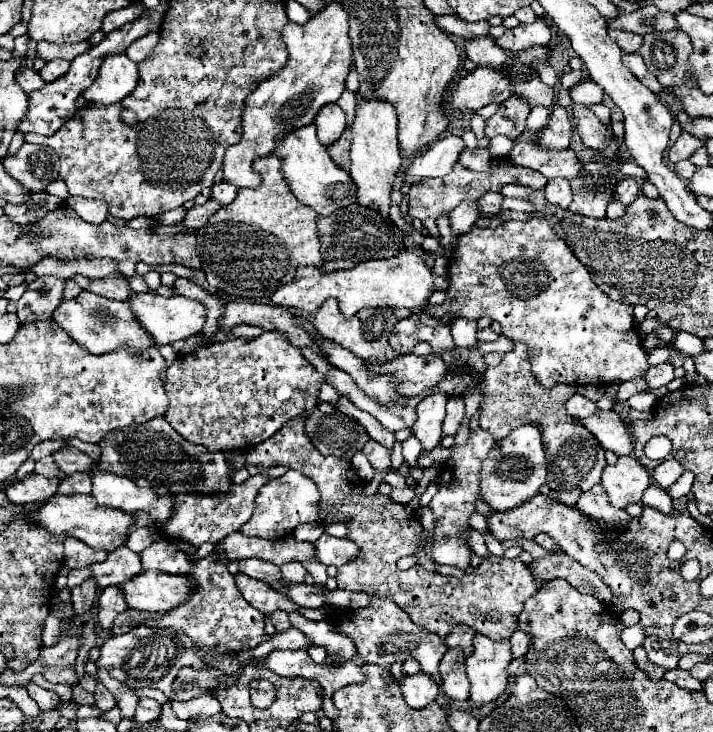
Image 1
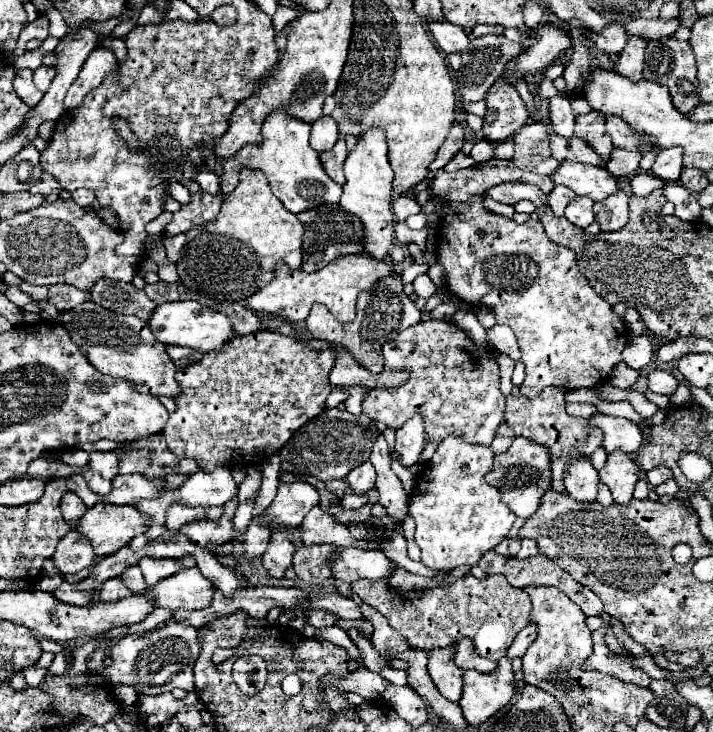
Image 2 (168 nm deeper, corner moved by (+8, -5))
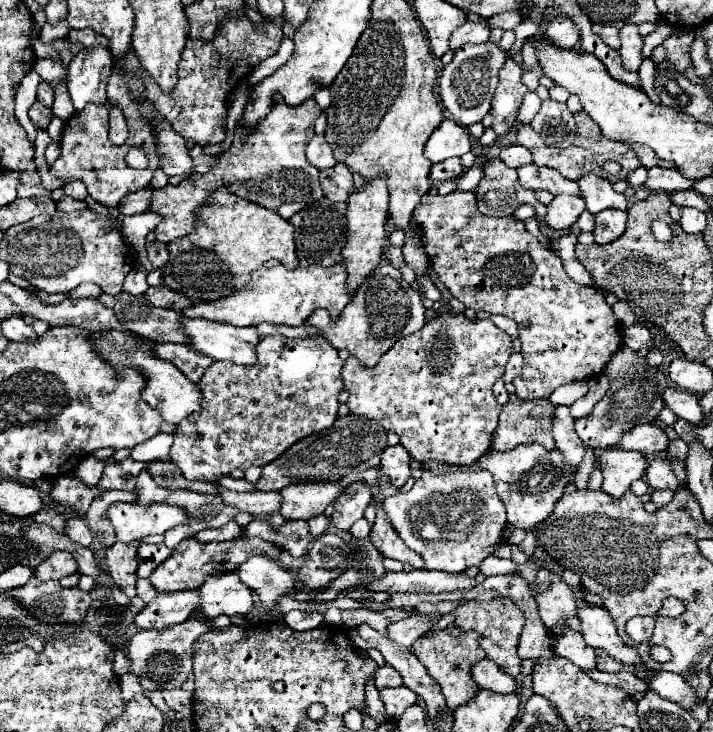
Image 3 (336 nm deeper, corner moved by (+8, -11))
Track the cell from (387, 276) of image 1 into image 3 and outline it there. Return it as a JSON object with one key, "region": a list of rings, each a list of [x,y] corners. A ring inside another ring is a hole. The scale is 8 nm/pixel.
{"region":[[[266,261],[262,267],[258,267],[252,273],[252,279],[242,287],[232,291],[228,297],[224,299],[216,299],[216,301],[202,301],[196,303],[188,309],[182,309],[182,315],[188,315],[188,319],[194,317],[204,317],[210,321],[224,321],[230,325],[238,325],[238,327],[246,327],[246,325],[258,325],[258,323],[274,323],[274,325],[300,325],[304,319],[308,319],[312,315],[314,309],[322,307],[330,313],[332,319],[336,319],[342,309],[352,301],[352,295],[346,291],[346,267],[342,263],[332,265],[332,267],[296,267],[296,269],[288,269],[284,267],[280,261]]]}

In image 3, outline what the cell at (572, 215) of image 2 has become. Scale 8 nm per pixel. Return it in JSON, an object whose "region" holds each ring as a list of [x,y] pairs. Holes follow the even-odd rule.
{"region":[[[584,211],[578,221],[572,225],[572,233],[582,233],[582,231],[594,231],[594,215],[590,211]]]}

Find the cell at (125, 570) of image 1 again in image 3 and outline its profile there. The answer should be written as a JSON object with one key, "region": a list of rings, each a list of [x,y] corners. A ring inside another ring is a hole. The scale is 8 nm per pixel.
{"region":[[[138,579],[138,597],[142,601],[146,601],[146,605],[152,603],[152,599],[156,599],[156,595],[158,595],[158,591],[152,587],[152,583],[148,583],[148,579]]]}

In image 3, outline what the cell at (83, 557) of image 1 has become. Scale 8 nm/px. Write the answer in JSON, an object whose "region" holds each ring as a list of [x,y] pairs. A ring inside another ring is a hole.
{"region":[[[56,551],[46,561],[42,561],[38,565],[34,575],[40,581],[48,581],[48,579],[62,579],[62,577],[72,575],[76,571],[78,571],[78,565],[76,565],[74,557],[68,551]]]}

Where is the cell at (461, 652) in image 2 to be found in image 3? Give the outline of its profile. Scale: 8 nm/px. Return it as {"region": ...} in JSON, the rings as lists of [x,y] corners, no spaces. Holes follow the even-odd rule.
{"region":[[[484,659],[480,661],[474,669],[472,669],[472,677],[478,683],[480,689],[490,689],[502,695],[508,693],[518,693],[518,685],[514,677],[508,677],[496,663],[492,663],[492,659]]]}

